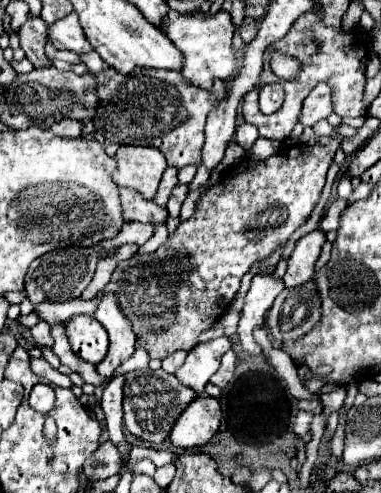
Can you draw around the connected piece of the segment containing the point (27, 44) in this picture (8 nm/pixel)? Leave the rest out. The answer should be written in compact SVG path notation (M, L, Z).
M27 16L27 22L19 28L19 40L25 56L29 62L33 62L35 68L51 66L51 60L45 56L45 34L47 24L41 20L41 16Z

